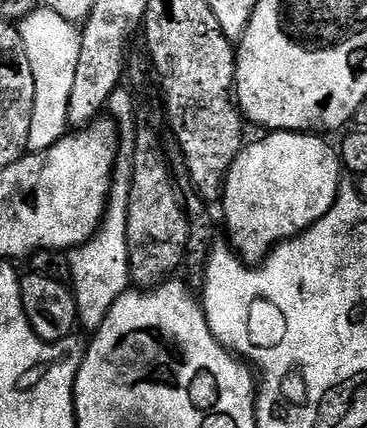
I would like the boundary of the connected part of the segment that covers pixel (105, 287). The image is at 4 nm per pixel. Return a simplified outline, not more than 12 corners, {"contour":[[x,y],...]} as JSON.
{"contour":[[126,212],[69,252],[76,319],[90,333],[132,283]]}

